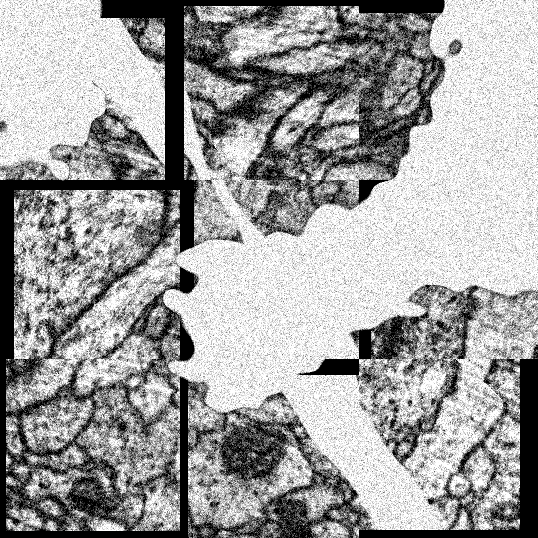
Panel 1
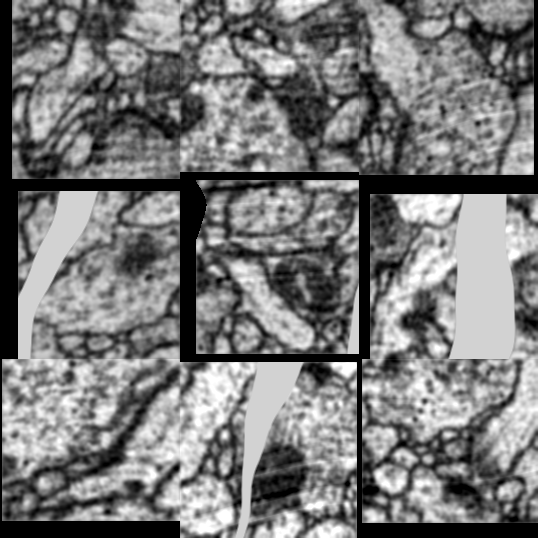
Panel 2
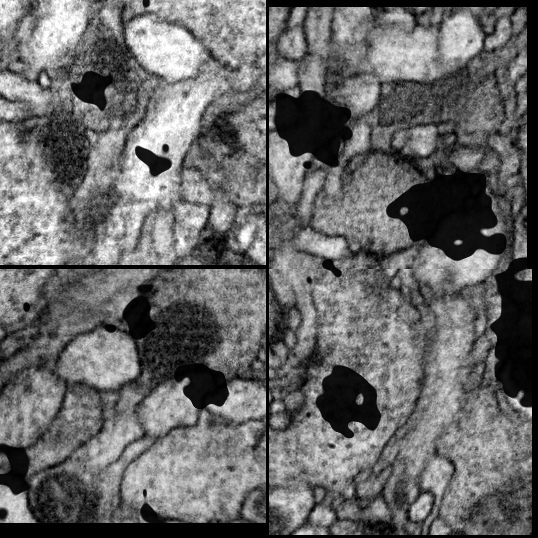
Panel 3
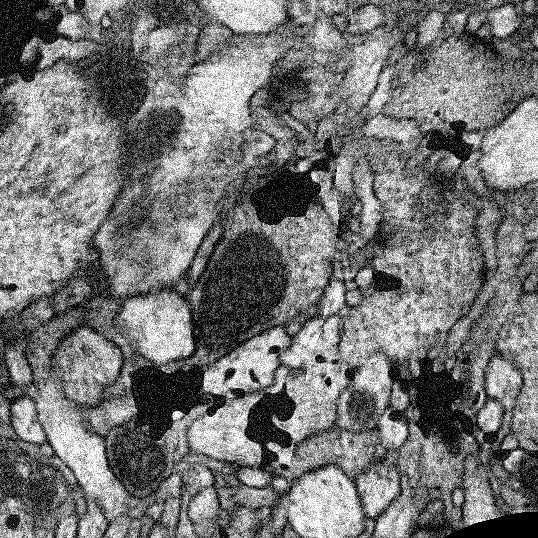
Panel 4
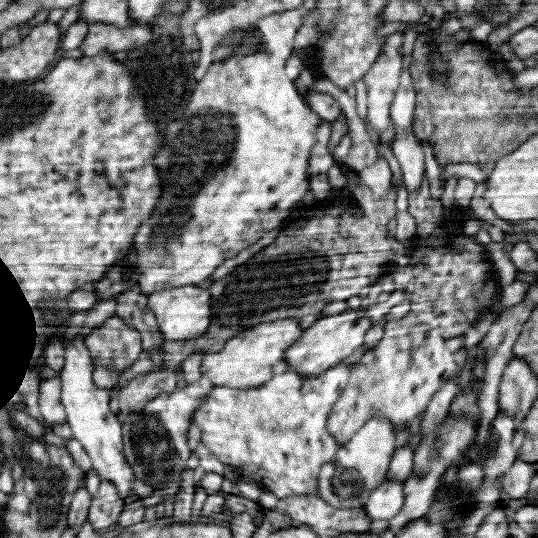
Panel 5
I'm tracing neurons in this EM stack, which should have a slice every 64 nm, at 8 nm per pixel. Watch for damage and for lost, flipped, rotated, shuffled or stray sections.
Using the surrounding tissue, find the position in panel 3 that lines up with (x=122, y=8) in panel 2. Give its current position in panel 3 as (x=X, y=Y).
(x=350, y=46)

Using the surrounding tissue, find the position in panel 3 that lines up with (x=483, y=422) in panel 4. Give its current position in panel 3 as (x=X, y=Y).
(x=415, y=513)

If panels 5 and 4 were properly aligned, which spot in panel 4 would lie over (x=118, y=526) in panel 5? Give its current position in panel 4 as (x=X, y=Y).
(x=107, y=537)

